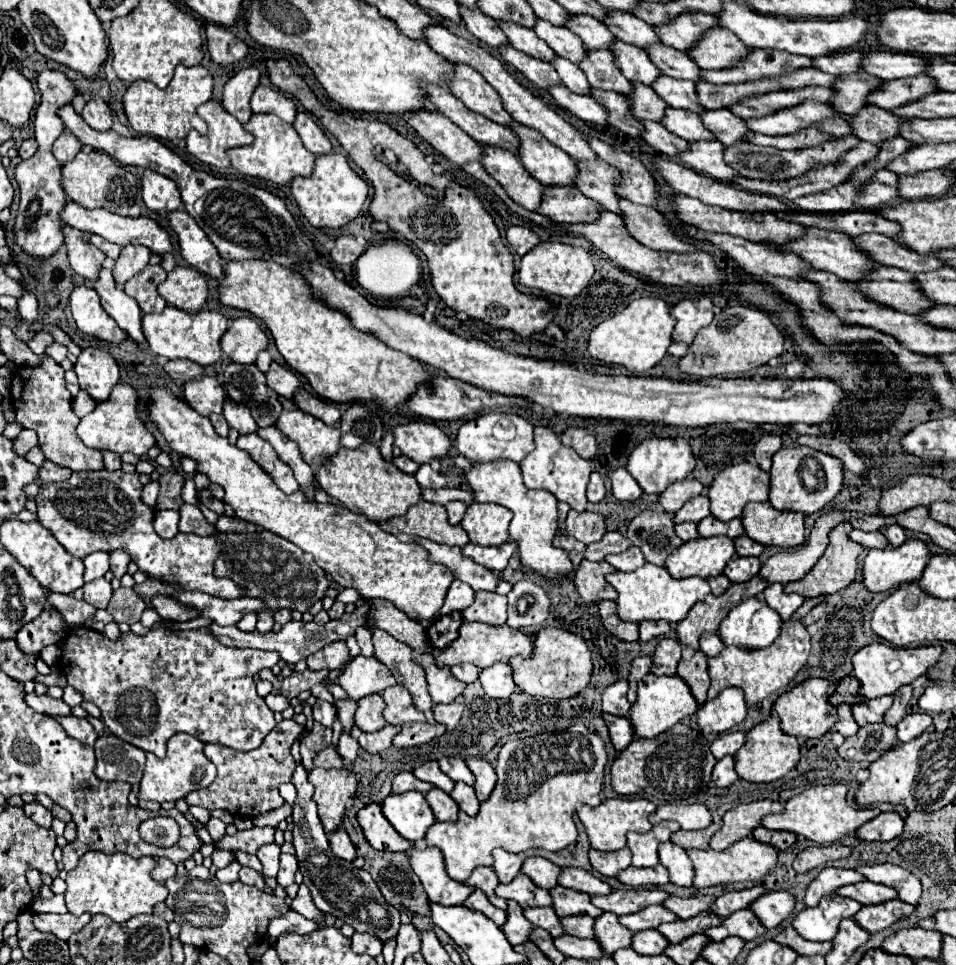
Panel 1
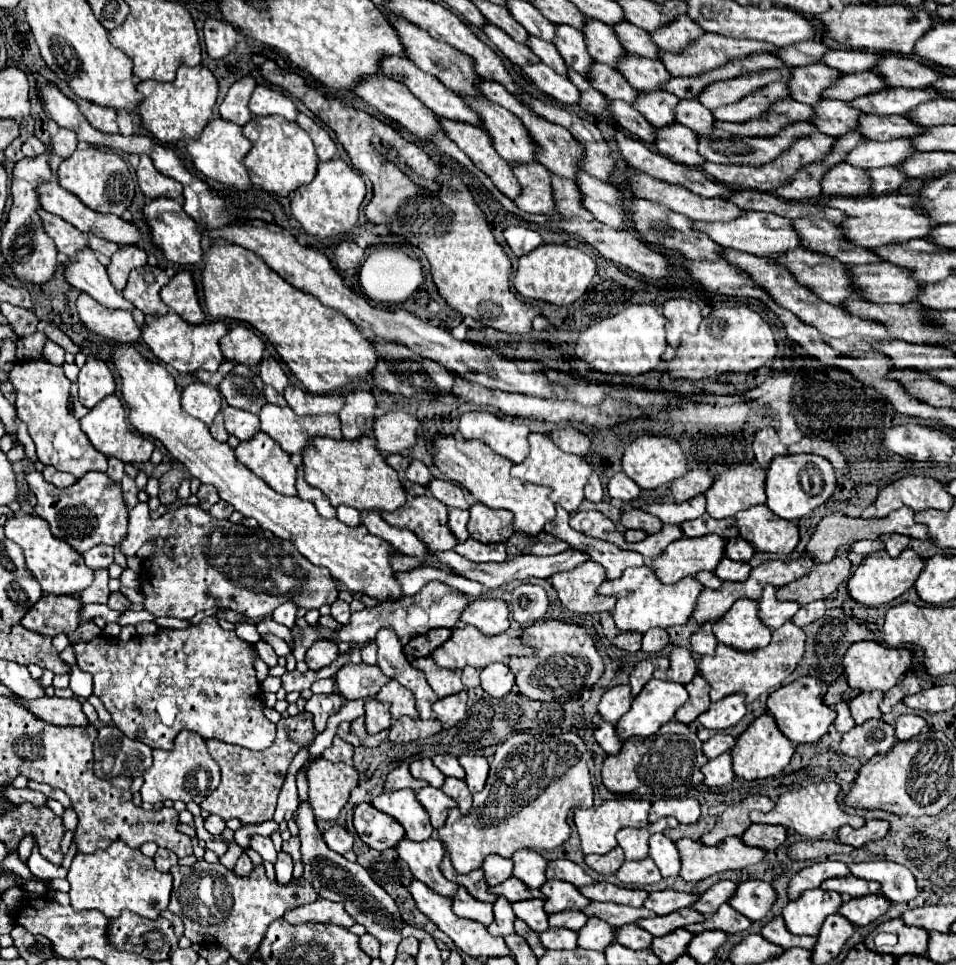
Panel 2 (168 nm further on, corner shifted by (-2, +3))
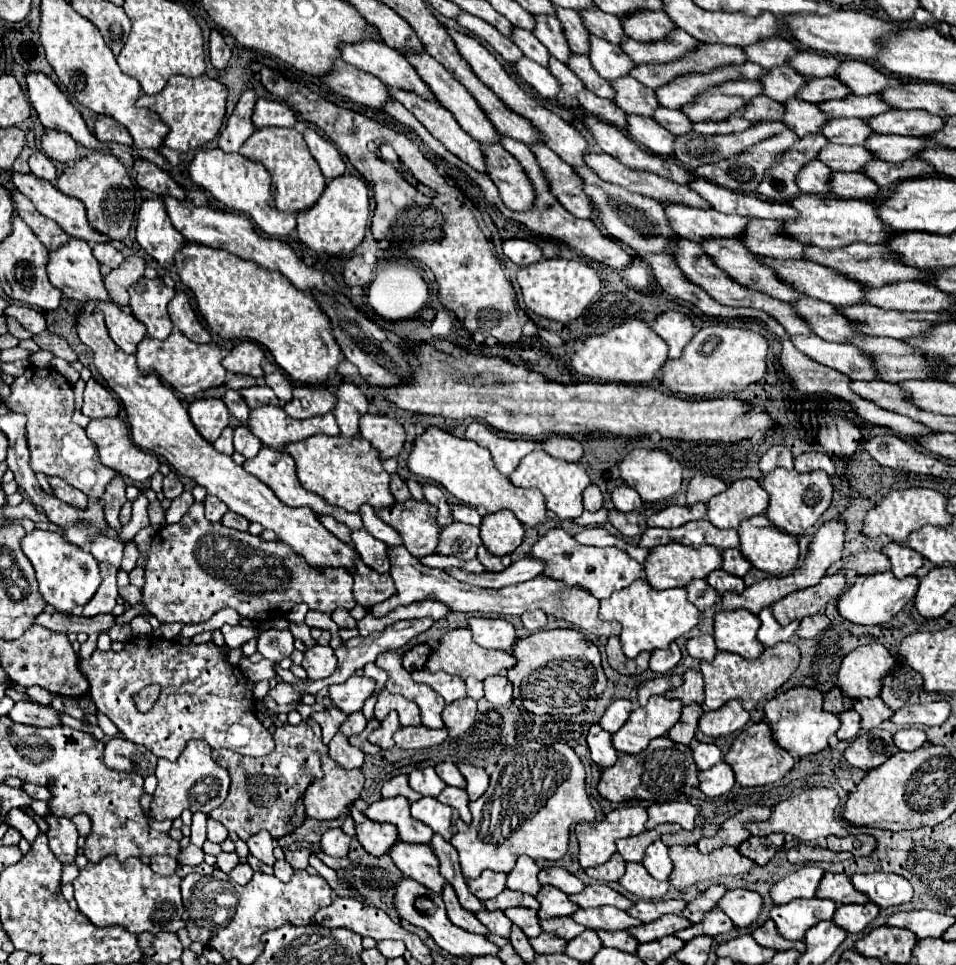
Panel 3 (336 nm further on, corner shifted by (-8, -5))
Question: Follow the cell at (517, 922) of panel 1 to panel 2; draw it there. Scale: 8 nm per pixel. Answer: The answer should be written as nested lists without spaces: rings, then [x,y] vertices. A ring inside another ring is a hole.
[[[498,897],[498,901],[494,903],[494,923],[488,927],[488,931],[492,935],[512,935],[514,933],[514,911],[510,907],[510,901],[506,901],[506,897]]]

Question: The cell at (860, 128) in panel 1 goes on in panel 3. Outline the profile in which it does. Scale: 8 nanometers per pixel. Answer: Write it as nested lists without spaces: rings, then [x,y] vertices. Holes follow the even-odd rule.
[[[792,97],[782,105],[784,105],[784,113],[780,121],[800,137],[804,133],[818,133],[820,125],[824,125],[826,121],[824,113],[820,113],[820,109],[816,109],[814,103],[806,103]]]

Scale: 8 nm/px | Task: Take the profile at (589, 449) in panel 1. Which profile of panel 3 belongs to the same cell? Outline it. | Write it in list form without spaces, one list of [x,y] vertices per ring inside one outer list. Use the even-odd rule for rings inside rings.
[[[552,435],[542,443],[542,449],[562,461],[580,461],[582,457],[582,443],[572,439],[572,437],[562,437],[562,435]]]

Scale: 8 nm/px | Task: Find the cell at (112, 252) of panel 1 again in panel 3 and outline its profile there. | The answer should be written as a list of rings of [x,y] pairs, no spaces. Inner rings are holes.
[[[100,243],[92,251],[94,251],[94,257],[98,259],[98,263],[104,263],[112,269],[118,267],[124,261],[124,255],[118,249],[114,249],[110,243]]]

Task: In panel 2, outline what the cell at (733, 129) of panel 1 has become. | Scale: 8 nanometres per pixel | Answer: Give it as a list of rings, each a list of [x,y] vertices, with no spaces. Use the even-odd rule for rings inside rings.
[[[680,101],[678,103],[678,123],[694,129],[696,133],[712,133],[714,127],[714,115],[710,109],[706,109],[700,101]]]

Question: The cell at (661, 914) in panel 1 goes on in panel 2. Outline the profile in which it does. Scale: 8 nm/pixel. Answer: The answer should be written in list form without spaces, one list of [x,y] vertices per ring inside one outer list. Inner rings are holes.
[[[592,901],[590,909],[584,909],[584,913],[600,917],[616,929],[628,923],[638,923],[640,919],[656,917],[650,909],[644,909],[644,907],[634,909],[634,907],[624,907],[624,905],[614,905],[614,903],[596,903],[596,901]]]

